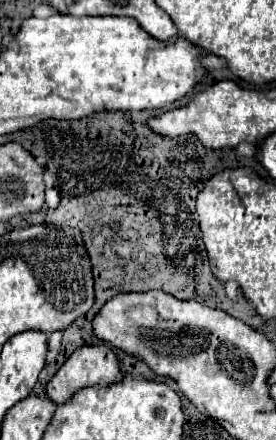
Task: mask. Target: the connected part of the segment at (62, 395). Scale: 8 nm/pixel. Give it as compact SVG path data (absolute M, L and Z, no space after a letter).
M84 345L80 349L76 349L64 363L62 367L54 373L54 377L50 379L50 383L46 385L46 395L62 405L68 403L80 389L84 387L92 387L92 385L112 385L118 383L124 377L122 365L118 355L112 351L112 347L108 345Z

